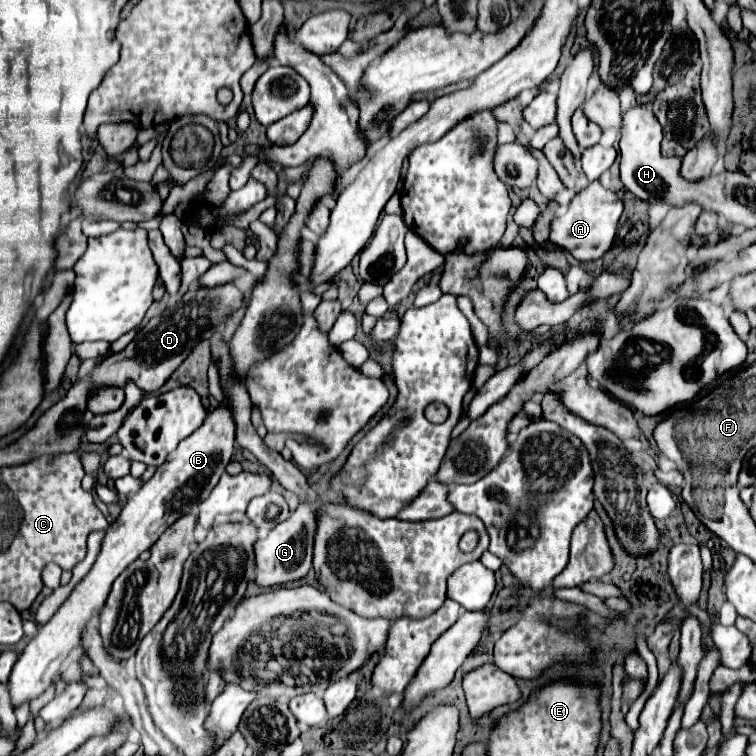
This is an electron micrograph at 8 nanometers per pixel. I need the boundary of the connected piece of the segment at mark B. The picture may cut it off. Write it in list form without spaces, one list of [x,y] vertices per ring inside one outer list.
[[[222,402],[216,410],[208,412],[204,424],[192,436],[184,438],[178,444],[176,452],[168,456],[168,460],[156,470],[156,474],[144,484],[144,488],[140,488],[140,492],[136,492],[136,496],[128,500],[118,520],[108,526],[102,550],[92,570],[72,590],[60,610],[52,616],[52,620],[44,624],[40,632],[28,642],[22,656],[14,664],[8,680],[10,702],[14,708],[36,700],[54,682],[54,676],[60,674],[64,660],[68,660],[72,648],[80,644],[80,634],[84,626],[88,624],[92,614],[106,602],[110,586],[118,578],[118,574],[144,550],[148,550],[176,518],[192,512],[194,504],[200,504],[210,496],[212,488],[218,484],[234,454],[234,430],[236,428],[232,424],[232,416],[228,416],[228,406],[226,402]]]

